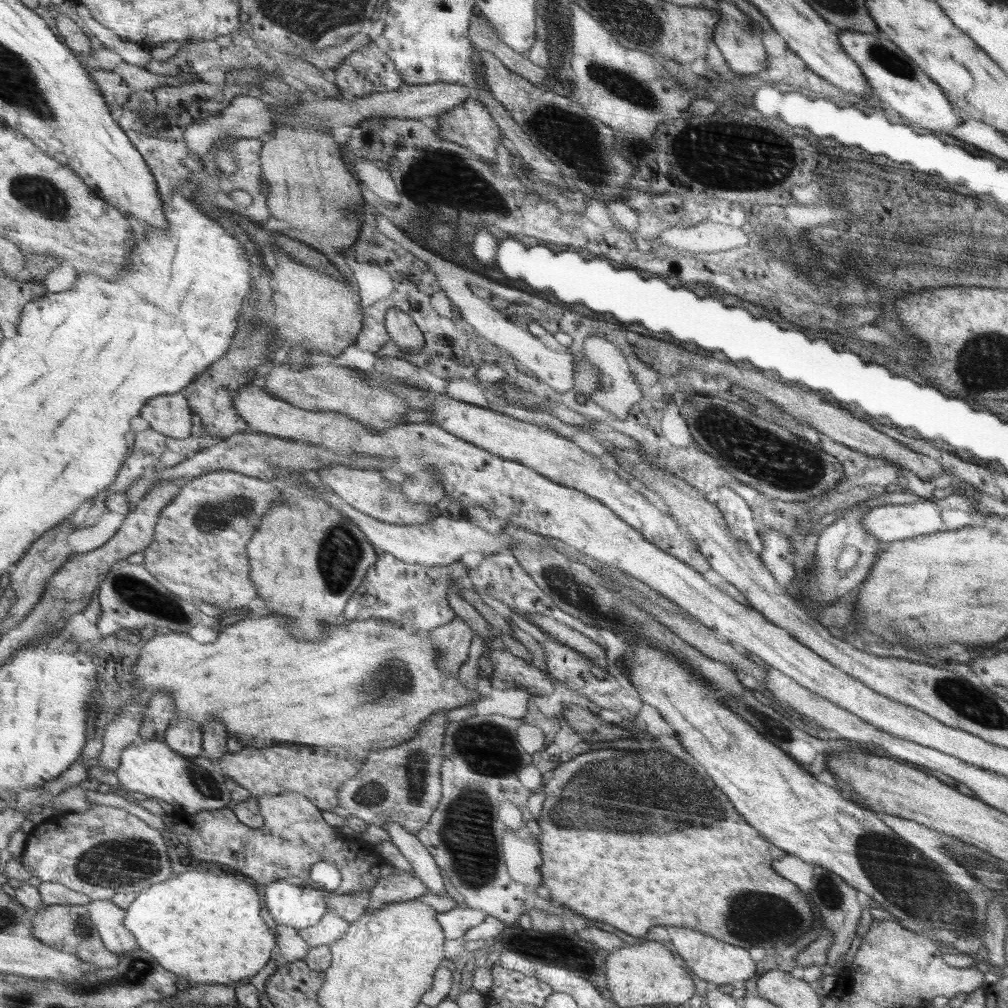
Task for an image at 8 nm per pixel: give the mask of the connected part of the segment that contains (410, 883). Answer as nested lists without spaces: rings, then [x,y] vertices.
[[[397,871],[392,876],[380,878],[371,889],[368,910],[383,908],[390,902],[407,902],[428,894],[425,884],[415,873]]]

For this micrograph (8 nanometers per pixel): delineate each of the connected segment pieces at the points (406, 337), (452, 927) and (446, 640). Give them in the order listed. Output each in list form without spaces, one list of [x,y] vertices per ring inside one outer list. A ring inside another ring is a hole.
[[[391,306],[385,316],[385,325],[390,341],[398,344],[402,351],[422,351],[426,337],[408,313]]]
[[[460,908],[437,915],[437,921],[444,928],[447,934],[447,940],[458,939],[462,937],[466,930],[478,926],[487,918],[487,914],[478,908]]]
[[[454,617],[447,624],[442,624],[430,630],[430,636],[440,640],[440,648],[444,648],[444,668],[448,672],[456,672],[460,664],[468,659],[470,641],[475,635],[460,617]]]

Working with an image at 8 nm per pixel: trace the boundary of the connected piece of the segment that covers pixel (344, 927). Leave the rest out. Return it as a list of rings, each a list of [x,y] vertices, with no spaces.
[[[327,912],[320,922],[298,929],[298,935],[310,946],[330,946],[336,943],[348,930],[348,921],[336,912]]]

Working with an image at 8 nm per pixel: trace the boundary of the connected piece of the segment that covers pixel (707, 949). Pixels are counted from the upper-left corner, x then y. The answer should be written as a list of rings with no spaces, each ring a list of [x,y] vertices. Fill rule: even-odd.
[[[666,926],[670,943],[674,946],[676,954],[682,958],[682,962],[688,964],[692,972],[708,983],[720,986],[734,983],[739,980],[748,980],[754,976],[756,964],[750,956],[750,950],[740,948],[740,946],[728,944],[716,937],[707,936],[692,927]]]

